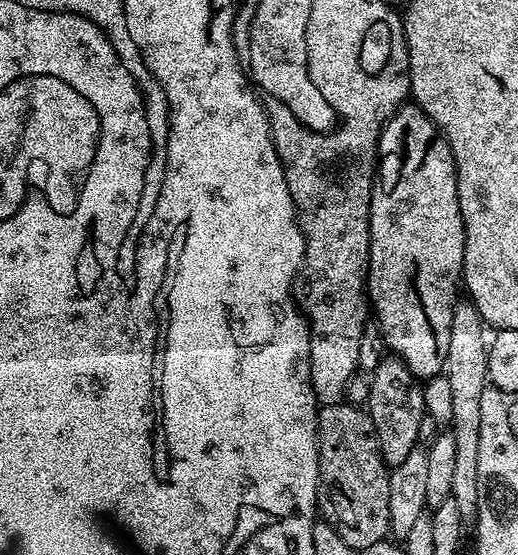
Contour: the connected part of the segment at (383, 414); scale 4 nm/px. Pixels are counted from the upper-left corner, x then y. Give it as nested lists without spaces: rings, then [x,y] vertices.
[[[393,355],[383,356],[369,381],[370,390],[366,393],[364,405],[374,424],[380,455],[388,467],[393,467],[404,463],[404,459],[419,448],[420,419],[426,415],[423,386],[414,378],[409,367]]]

